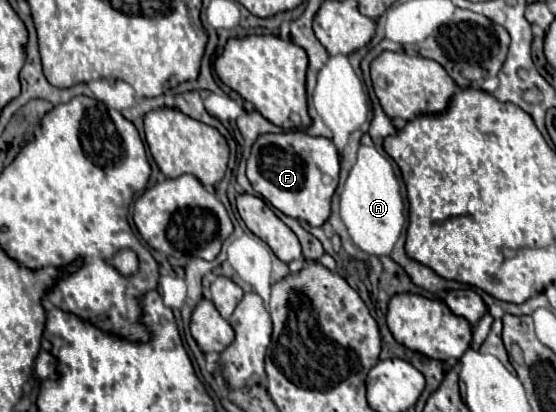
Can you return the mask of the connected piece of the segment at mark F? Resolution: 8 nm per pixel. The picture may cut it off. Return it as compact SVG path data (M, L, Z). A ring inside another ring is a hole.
M301 130L279 132L279 134L261 134L247 160L247 178L257 194L261 194L267 202L271 202L283 214L305 220L311 226L321 226L331 214L331 198L335 194L339 182L339 152L329 138L323 136L309 136Z

